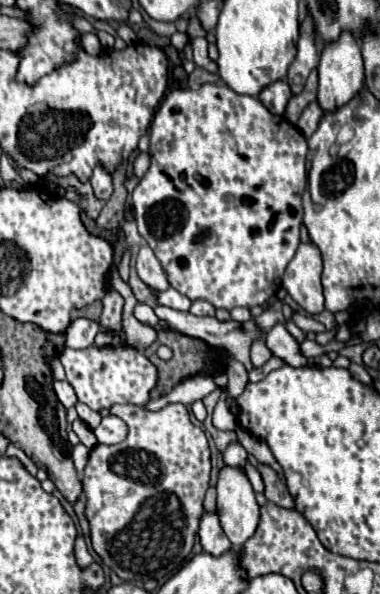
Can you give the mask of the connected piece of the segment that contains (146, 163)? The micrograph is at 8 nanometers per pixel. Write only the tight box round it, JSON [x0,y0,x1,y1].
[134,153,150,179]

